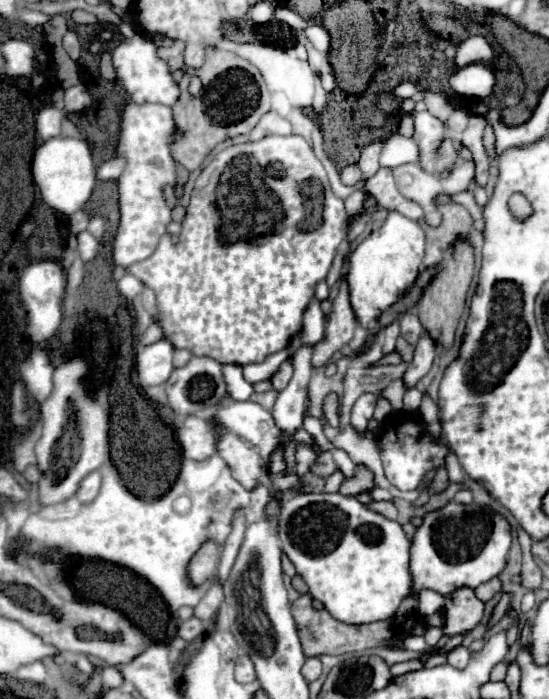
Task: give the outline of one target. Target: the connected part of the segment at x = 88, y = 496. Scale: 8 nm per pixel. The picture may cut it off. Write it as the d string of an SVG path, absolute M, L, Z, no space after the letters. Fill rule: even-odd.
M92 472L92 474L88 474L88 476L80 482L78 492L76 492L76 496L78 496L80 502L88 504L88 502L92 502L92 500L96 498L96 494L98 494L98 490L100 490L100 478L102 478L100 472Z

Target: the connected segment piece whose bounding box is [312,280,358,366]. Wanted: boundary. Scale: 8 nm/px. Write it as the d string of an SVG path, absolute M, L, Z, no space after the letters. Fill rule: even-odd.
M340 280L340 290L332 304L332 314L326 324L324 338L314 346L312 364L324 366L336 352L340 352L352 340L356 326L356 318L352 316L352 308L348 304L346 280Z

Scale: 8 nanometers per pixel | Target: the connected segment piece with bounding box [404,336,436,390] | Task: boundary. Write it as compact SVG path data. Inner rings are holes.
M422 336L420 342L416 344L416 350L414 350L414 360L412 364L408 366L406 374L404 374L404 386L410 390L418 384L418 380L430 370L432 366L432 360L436 356L436 348L434 348L434 342L428 338L428 336Z

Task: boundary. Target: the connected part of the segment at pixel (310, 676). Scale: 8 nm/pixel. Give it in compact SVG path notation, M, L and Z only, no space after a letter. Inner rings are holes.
M308 658L308 660L306 660L306 664L302 666L302 676L304 676L308 682L316 680L316 678L320 676L320 672L322 672L320 658Z

